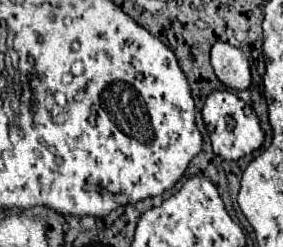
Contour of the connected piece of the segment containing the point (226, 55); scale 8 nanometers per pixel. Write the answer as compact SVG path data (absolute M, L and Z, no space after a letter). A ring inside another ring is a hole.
M217 41L211 47L211 65L221 83L225 83L229 89L241 91L251 85L251 69L249 61L243 55L241 49Z

